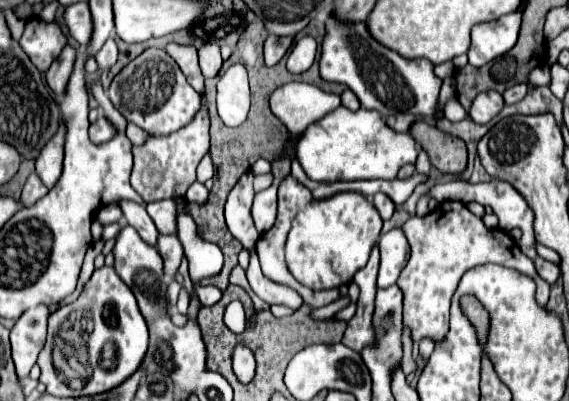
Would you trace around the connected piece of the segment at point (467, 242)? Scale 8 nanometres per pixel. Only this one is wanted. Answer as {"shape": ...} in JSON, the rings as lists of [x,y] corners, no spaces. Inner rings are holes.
{"shape":[[[444,201],[424,217],[410,217],[402,225],[402,231],[410,243],[412,253],[396,285],[404,295],[402,323],[410,329],[412,341],[416,343],[426,337],[434,343],[442,343],[446,339],[452,293],[456,291],[460,277],[476,265],[498,263],[532,277],[536,281],[536,303],[542,307],[548,303],[550,285],[540,279],[534,269],[534,261],[518,249],[508,233],[502,229],[488,229],[482,219],[470,213],[468,207],[460,201]]]}

